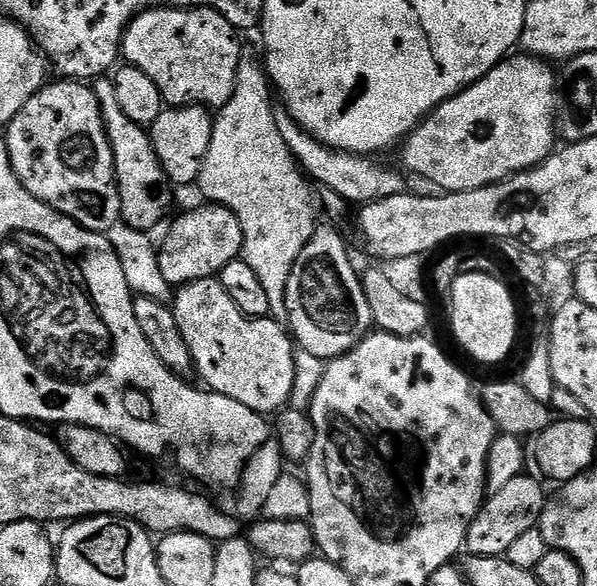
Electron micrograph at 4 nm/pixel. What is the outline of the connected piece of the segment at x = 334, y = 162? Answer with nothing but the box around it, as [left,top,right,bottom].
[275,111,407,207]

